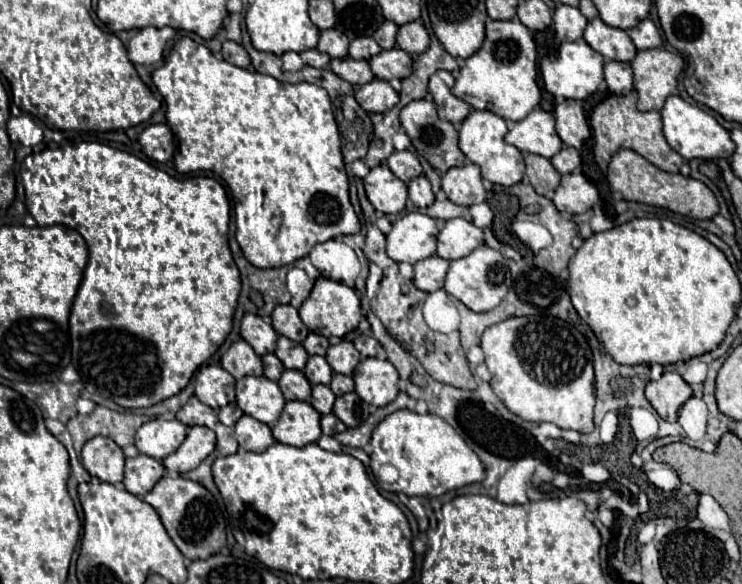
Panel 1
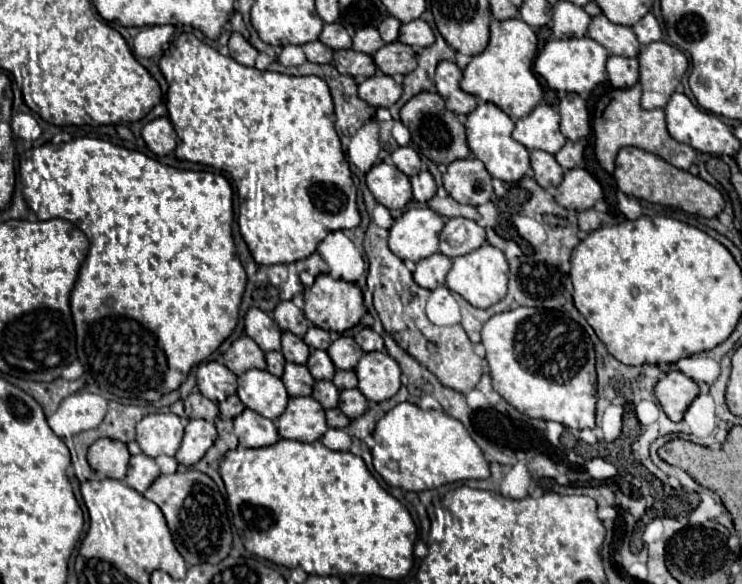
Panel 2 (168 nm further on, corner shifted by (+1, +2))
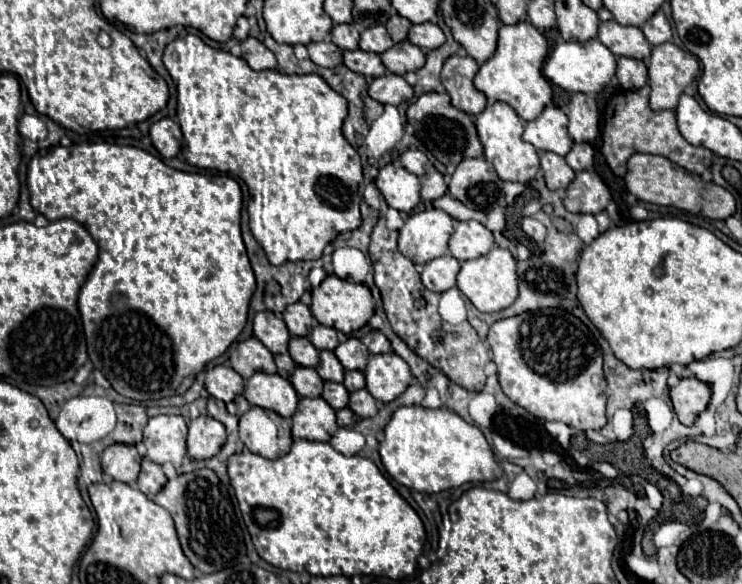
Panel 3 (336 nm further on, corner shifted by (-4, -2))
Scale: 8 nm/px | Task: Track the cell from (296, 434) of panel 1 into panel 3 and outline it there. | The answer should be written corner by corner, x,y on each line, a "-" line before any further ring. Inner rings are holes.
301,398
295,416
291,418
293,440
329,442
337,430
335,410
323,398

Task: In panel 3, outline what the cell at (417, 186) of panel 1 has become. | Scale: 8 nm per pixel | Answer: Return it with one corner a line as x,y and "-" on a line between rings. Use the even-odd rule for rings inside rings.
431,172
419,178
421,180
421,198
423,202
433,202
447,194
447,184
441,172

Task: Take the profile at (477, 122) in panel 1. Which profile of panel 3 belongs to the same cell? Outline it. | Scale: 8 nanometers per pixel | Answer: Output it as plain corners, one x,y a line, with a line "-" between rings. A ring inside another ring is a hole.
493,102
489,104
479,116
477,116
477,132
481,138
481,144
485,148
485,158
495,166
495,172
499,174
501,180
511,180
511,182
529,182
537,176
539,172
539,156
533,144
523,142
523,126
525,120
517,116
517,112
505,104
505,102

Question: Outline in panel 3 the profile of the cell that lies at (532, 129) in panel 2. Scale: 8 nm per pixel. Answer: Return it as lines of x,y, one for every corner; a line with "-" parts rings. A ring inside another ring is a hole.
549,104
539,118
527,122
523,140
533,144
537,150
547,150
563,156
573,146
573,140
567,132
567,116
553,104

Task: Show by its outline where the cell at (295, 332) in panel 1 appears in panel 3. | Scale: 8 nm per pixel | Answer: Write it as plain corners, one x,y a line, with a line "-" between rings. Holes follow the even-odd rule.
295,302
287,306
283,312
283,320
293,336
307,336
311,328
317,324
309,306
305,306
303,302

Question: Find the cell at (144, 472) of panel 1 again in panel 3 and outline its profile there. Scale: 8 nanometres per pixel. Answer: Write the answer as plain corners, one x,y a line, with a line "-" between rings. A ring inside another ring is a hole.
143,460
141,464
141,474
139,474
139,480
137,480
137,486
139,490
147,496
147,498
153,498
163,486
167,484
167,476
163,474
163,468
151,460

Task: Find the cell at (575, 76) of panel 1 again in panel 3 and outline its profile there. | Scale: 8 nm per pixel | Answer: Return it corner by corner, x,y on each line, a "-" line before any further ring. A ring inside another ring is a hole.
591,38
587,42
563,42
559,44
553,54
549,56
549,60
545,62
543,74
557,84
559,88
567,90
567,92
599,92
603,90
613,74
615,74
615,66
617,66
617,58
611,54
611,50
607,46
603,46
599,42
599,38

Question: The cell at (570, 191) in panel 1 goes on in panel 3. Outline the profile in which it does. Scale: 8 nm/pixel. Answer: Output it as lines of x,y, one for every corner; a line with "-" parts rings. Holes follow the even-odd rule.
577,172
577,178
567,188
567,196
563,200
565,208
569,212
579,214
597,214
605,210
605,206
611,202
611,192
605,186
605,182
599,178
597,172

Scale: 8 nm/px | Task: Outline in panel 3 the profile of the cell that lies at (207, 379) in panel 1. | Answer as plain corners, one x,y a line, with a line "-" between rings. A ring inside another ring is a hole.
215,366
207,370
205,388
213,398
231,402
237,394
243,392
243,378
231,366

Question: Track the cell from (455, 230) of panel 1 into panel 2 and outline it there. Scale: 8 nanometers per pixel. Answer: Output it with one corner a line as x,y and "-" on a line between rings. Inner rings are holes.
450,218
440,234
440,252
448,258
464,256
486,242
486,230
468,218

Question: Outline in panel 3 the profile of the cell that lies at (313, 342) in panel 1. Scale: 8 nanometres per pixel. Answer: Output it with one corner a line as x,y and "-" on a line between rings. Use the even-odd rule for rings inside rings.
317,324
315,330
311,332
311,342
317,350
335,350
339,346
339,338
337,338
337,330

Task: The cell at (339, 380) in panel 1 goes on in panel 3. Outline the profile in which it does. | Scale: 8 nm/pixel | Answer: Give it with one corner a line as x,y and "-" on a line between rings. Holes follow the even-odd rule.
347,370
343,384
347,386
349,392
361,390
361,388
365,388
365,374
361,370

